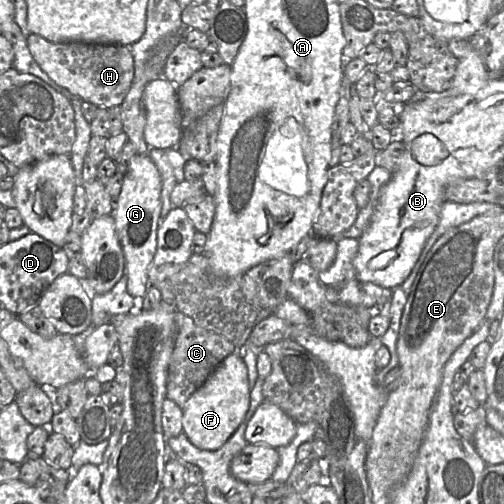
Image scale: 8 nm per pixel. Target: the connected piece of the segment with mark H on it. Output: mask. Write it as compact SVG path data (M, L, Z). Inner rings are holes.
M29 34L27 47L40 68L59 86L98 107L121 106L134 79L131 45L55 43Z

